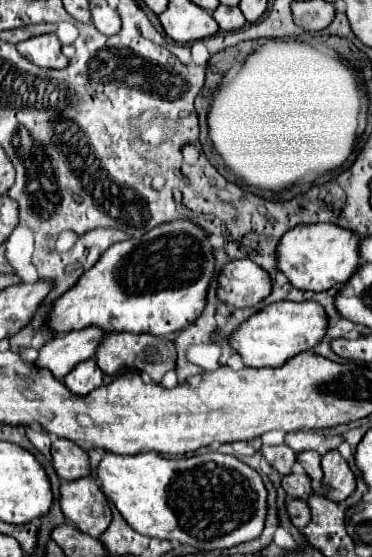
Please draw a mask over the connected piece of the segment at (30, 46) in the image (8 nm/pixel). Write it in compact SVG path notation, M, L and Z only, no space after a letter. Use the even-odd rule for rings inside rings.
M38 35L28 41L16 45L20 55L28 57L38 67L46 69L64 69L68 65L68 57L62 55L62 43L56 35Z

